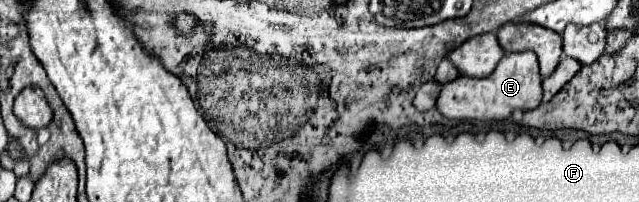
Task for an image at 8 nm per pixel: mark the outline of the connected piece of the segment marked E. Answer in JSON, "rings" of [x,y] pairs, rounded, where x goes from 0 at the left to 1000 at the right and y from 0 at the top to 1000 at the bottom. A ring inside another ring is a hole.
{"rings":[[[834,257],[793,267],[762,386],[718,376],[693,416],[684,485],[684,545],[706,594],[790,594],[803,545],[831,545],[847,515],[847,366]]]}

